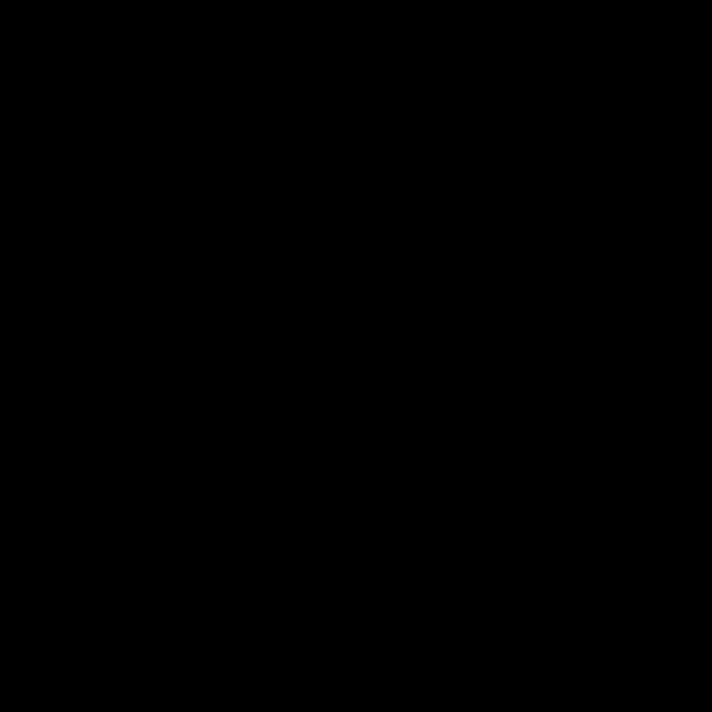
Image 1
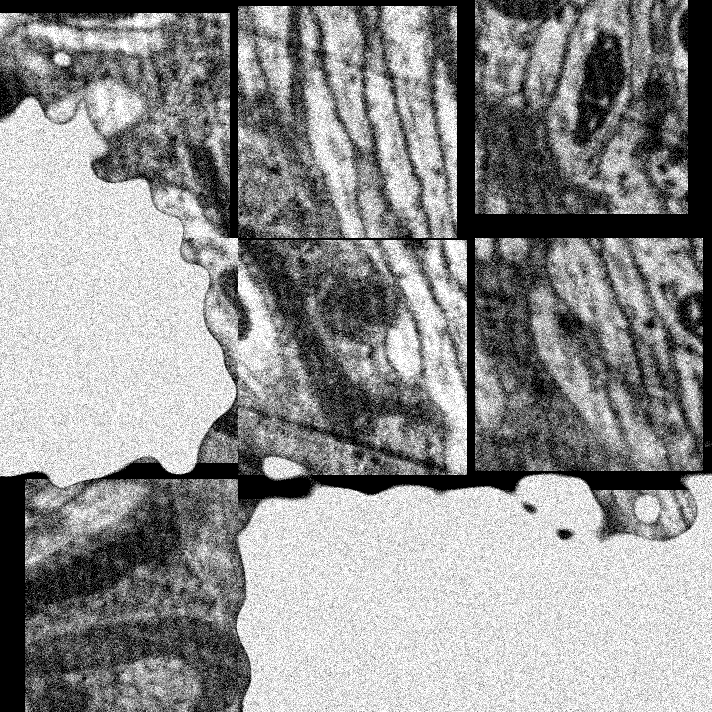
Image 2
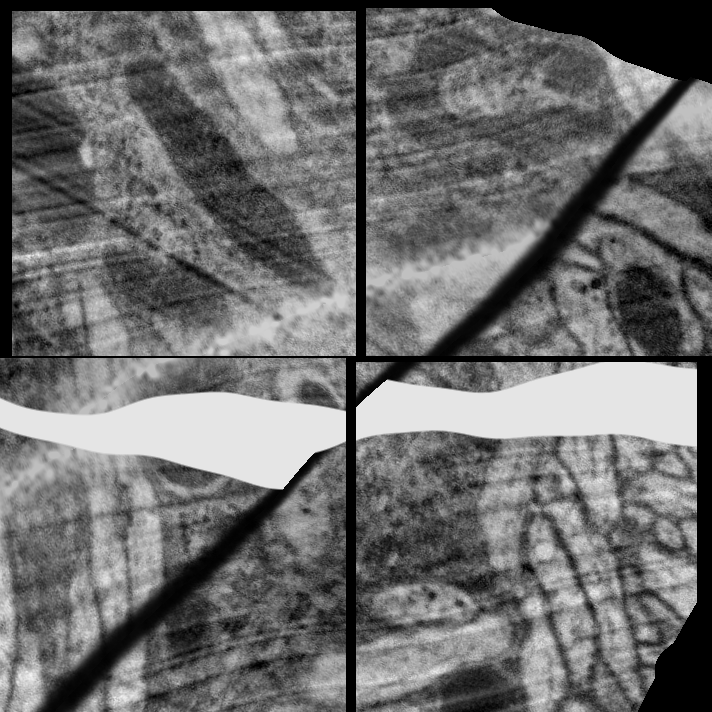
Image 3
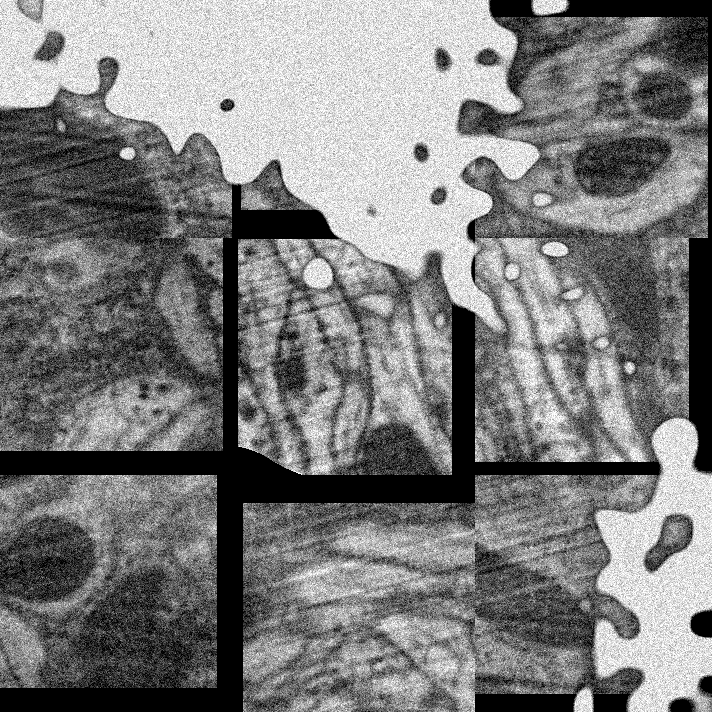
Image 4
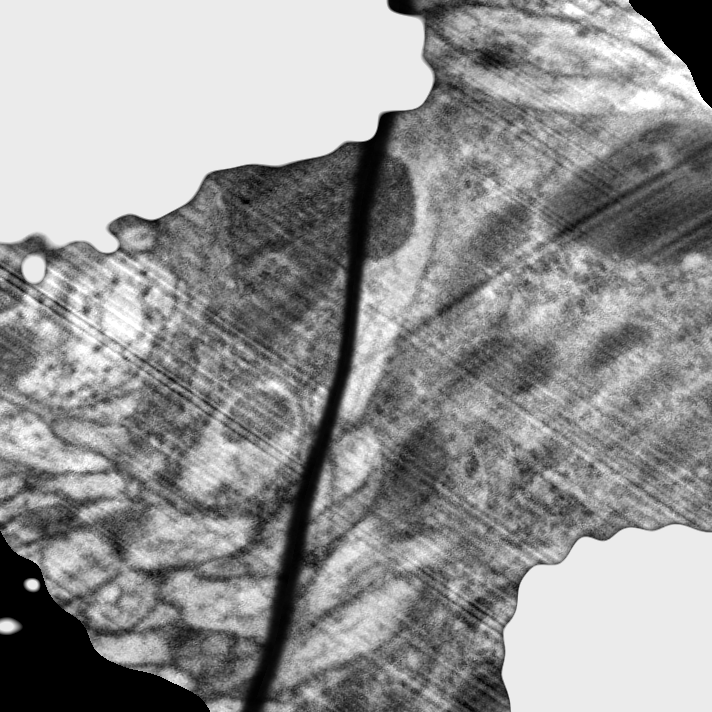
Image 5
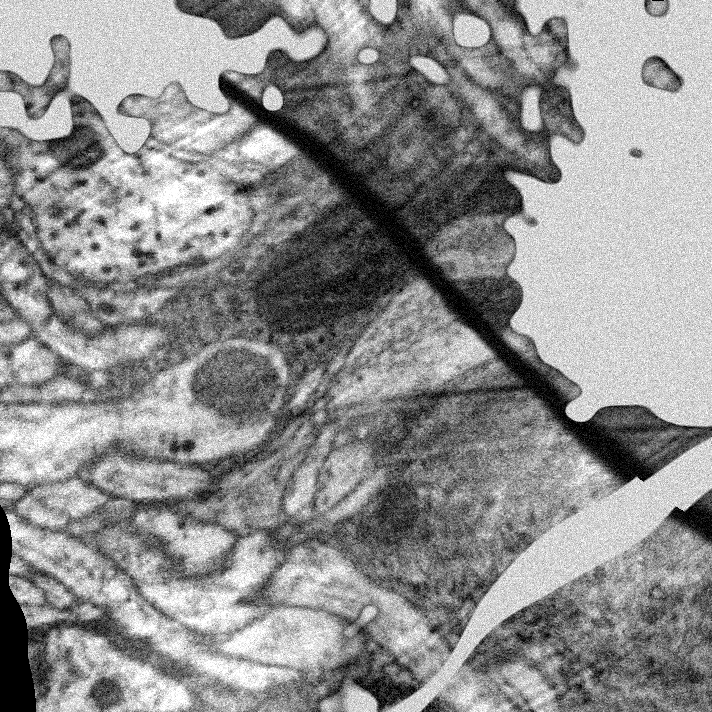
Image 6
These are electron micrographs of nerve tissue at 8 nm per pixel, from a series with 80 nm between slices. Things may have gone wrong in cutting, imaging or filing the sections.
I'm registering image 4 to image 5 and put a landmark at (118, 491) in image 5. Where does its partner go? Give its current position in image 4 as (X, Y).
(217, 300)

